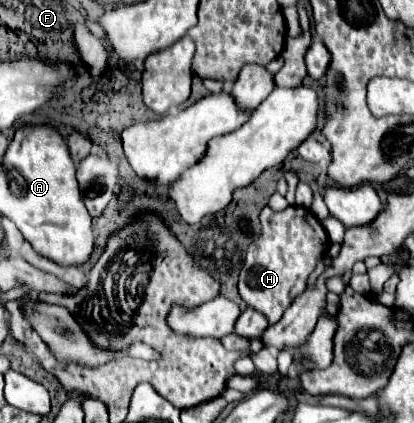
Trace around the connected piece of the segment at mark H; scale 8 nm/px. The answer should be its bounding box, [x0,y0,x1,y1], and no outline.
[239,206,329,324]

